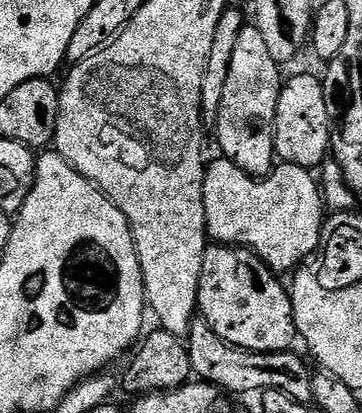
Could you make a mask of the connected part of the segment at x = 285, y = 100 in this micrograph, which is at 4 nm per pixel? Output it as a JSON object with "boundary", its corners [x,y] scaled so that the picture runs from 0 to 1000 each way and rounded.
{"boundary":[[[820,179],[812,189],[790,186],[776,211],[776,230],[771,232],[771,262],[760,281],[760,310],[754,312],[754,370],[776,392],[793,397],[815,397],[826,407],[865,416],[878,409],[912,380],[914,373],[914,286],[909,295],[909,247],[898,240],[898,208],[865,179]]]}

